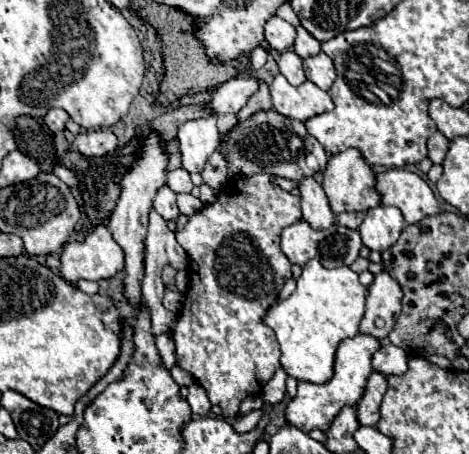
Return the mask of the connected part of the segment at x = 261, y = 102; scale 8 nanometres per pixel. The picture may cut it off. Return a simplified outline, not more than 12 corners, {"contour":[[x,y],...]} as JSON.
{"contour":[[260,82],[256,94],[238,112],[246,120],[258,110],[270,110],[270,90]]}

